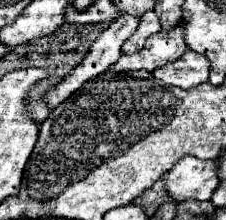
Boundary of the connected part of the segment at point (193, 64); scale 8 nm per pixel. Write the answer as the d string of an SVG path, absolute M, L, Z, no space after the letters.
M188 50L184 52L182 58L154 70L154 76L160 78L164 84L190 90L202 82L208 82L208 72L210 72L210 62L202 54Z

